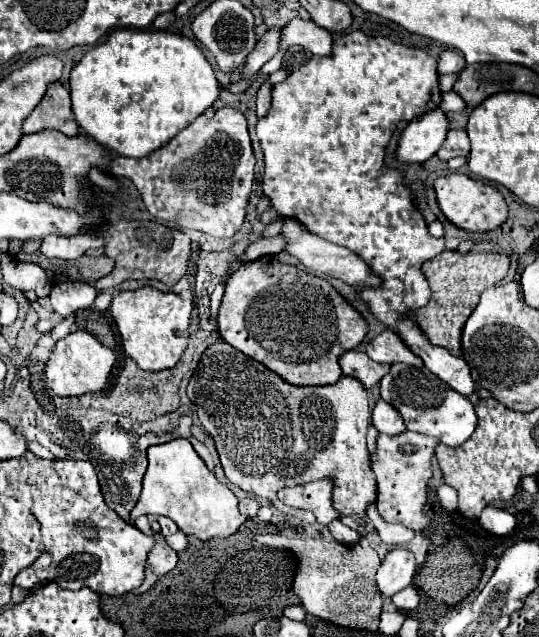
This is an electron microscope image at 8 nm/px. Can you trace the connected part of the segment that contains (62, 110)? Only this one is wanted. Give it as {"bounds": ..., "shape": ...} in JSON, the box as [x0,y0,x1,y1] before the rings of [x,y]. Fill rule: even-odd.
{"bounds":[22,81,78,137],"shape":[[[60,81],[48,85],[44,99],[22,123],[24,133],[36,133],[42,129],[56,129],[68,137],[78,135],[78,125],[70,107],[70,93]]]}

